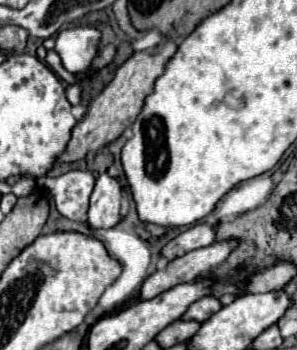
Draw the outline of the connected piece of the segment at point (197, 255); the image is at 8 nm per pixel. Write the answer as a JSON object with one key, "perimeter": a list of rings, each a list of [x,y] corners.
{"perimeter":[[[222,239],[222,241],[214,241],[208,247],[194,249],[182,257],[168,261],[168,265],[164,269],[156,269],[146,279],[146,283],[140,289],[140,299],[152,299],[178,283],[194,281],[200,273],[206,273],[206,271],[218,267],[222,261],[226,261],[228,255],[238,245],[240,245],[238,239]]]}

